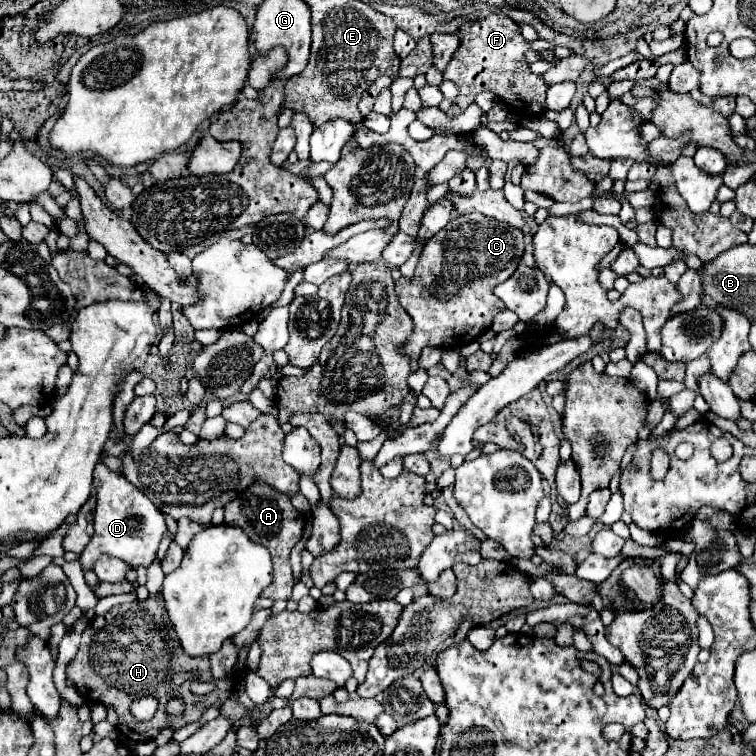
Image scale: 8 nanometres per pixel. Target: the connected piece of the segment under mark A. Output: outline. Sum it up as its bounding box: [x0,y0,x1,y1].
[225,482,305,600]

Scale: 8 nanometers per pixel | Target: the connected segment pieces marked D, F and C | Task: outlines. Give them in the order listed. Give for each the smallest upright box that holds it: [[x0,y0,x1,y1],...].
[[79,462,167,570],[443,14,547,116],[395,214,523,360]]

